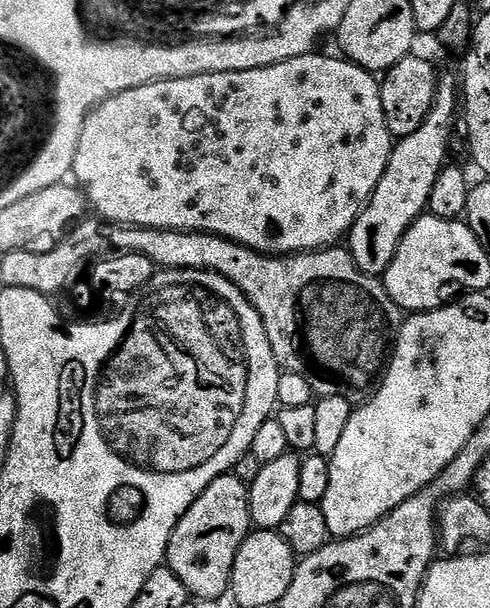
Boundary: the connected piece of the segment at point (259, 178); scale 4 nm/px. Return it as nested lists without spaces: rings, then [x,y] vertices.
[[[313,51],[266,67],[254,67],[246,71],[204,72],[186,79],[166,79],[136,85],[130,91],[116,93],[101,101],[88,114],[78,155],[72,159],[75,184],[82,190],[87,204],[91,208],[93,205],[103,220],[114,225],[213,233],[269,255],[306,253],[335,246],[347,238],[358,215],[372,198],[372,192],[378,187],[378,179],[382,179],[394,148],[394,138],[388,130],[386,115],[382,111],[380,81],[361,65],[356,65],[343,56],[335,56],[323,57],[320,51]]]

